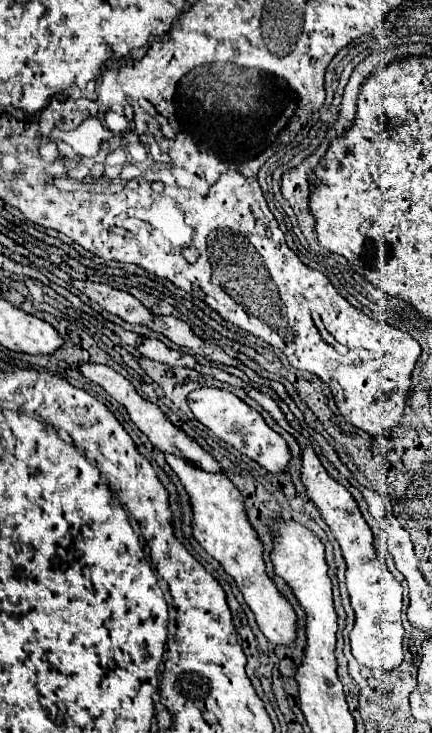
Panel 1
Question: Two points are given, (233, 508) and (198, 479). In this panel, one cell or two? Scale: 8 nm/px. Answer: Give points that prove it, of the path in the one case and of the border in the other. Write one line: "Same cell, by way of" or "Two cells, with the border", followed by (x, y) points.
Same cell, by way of (230, 508)

